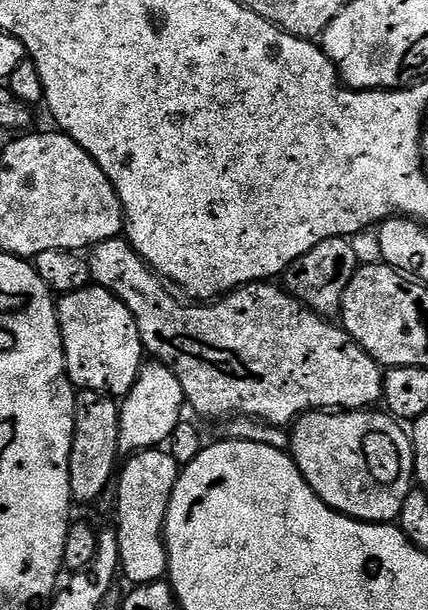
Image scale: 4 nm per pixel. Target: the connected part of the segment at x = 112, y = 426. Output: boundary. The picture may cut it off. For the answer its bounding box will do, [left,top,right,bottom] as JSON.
[70,390,120,505]

